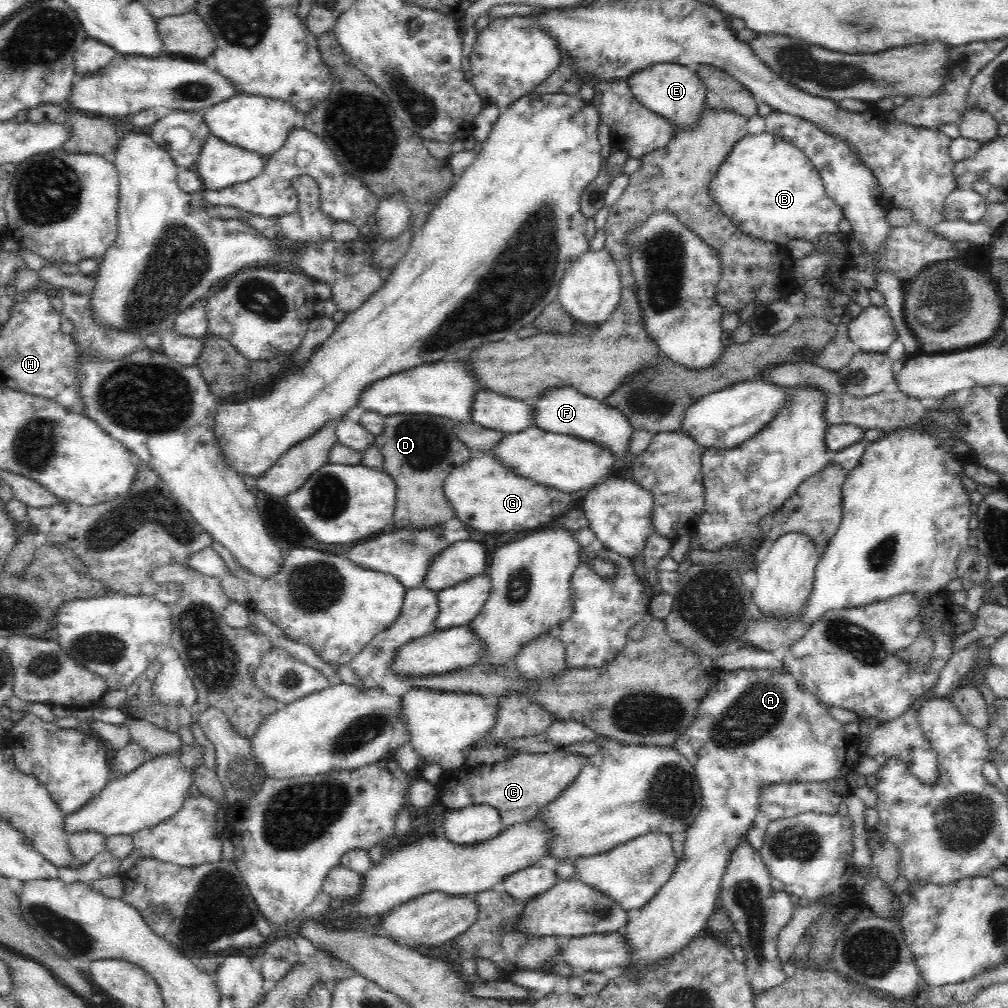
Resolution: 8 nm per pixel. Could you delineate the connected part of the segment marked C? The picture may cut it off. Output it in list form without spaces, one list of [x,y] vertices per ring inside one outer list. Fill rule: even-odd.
[[[558,747],[552,752],[522,752],[516,758],[493,765],[445,773],[436,783],[437,800],[451,810],[488,804],[499,810],[501,823],[507,828],[542,814],[544,806],[578,776],[586,762],[586,757],[569,750],[569,747]]]

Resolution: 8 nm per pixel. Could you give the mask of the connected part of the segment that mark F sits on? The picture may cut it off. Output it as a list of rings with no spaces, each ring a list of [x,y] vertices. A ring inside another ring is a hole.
[[[560,387],[540,395],[535,407],[535,426],[548,432],[565,434],[584,441],[592,441],[610,450],[614,460],[620,462],[626,455],[634,427],[618,409],[608,407],[598,399],[590,398],[572,387]]]

